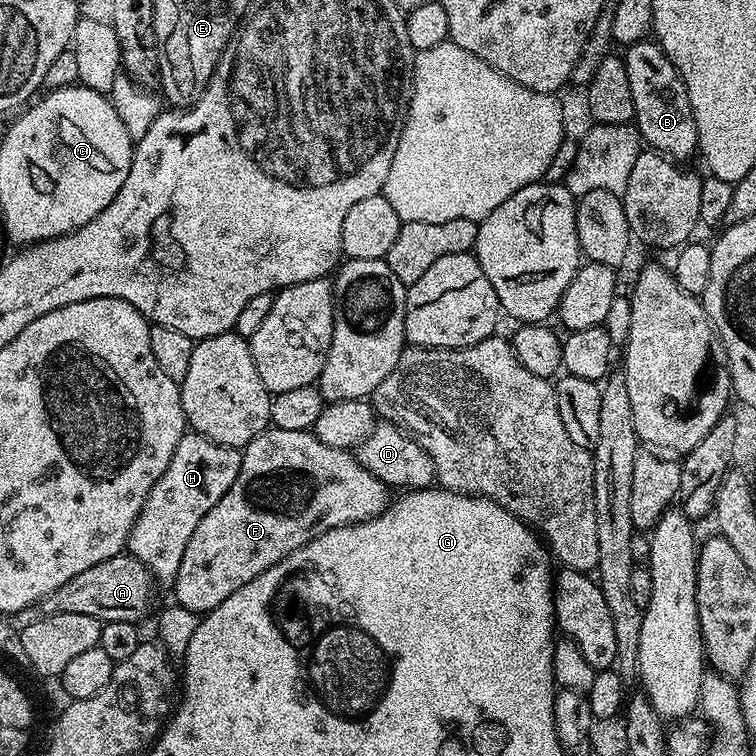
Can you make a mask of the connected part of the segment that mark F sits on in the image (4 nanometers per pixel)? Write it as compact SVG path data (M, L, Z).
M269 426L243 448L242 466L234 486L222 494L210 514L198 522L198 530L190 534L190 542L186 542L186 554L182 554L176 575L175 603L197 614L210 613L222 606L222 602L226 602L234 590L242 590L250 578L258 578L258 574L282 562L286 554L298 550L315 536L331 528L360 524L364 520L381 516L389 503L388 485L374 478L374 474L359 464L351 451L318 442L311 430L303 432Z

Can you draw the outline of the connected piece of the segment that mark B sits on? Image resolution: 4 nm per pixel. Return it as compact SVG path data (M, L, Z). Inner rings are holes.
M651 39L639 40L623 49L626 78L630 78L630 94L634 94L634 127L649 149L662 152L677 162L688 162L697 155L696 127L690 98L678 70L666 58L660 45Z

